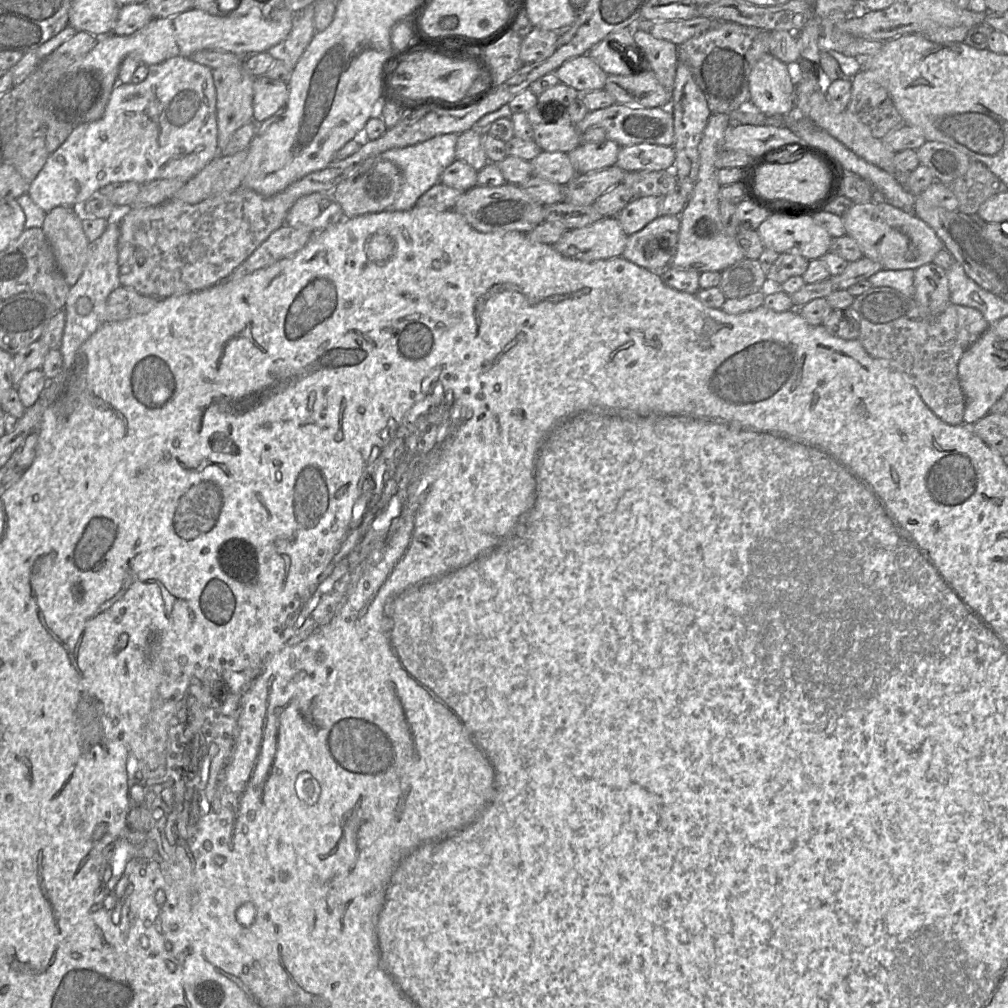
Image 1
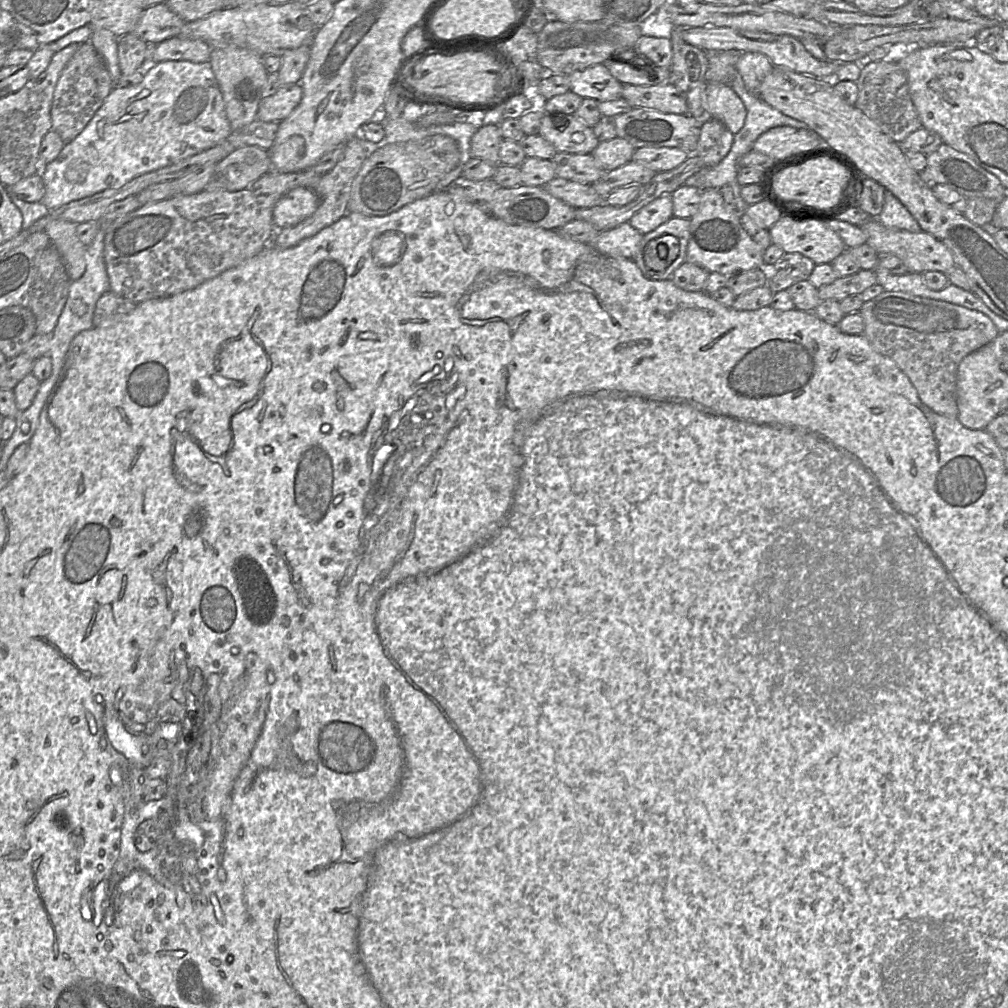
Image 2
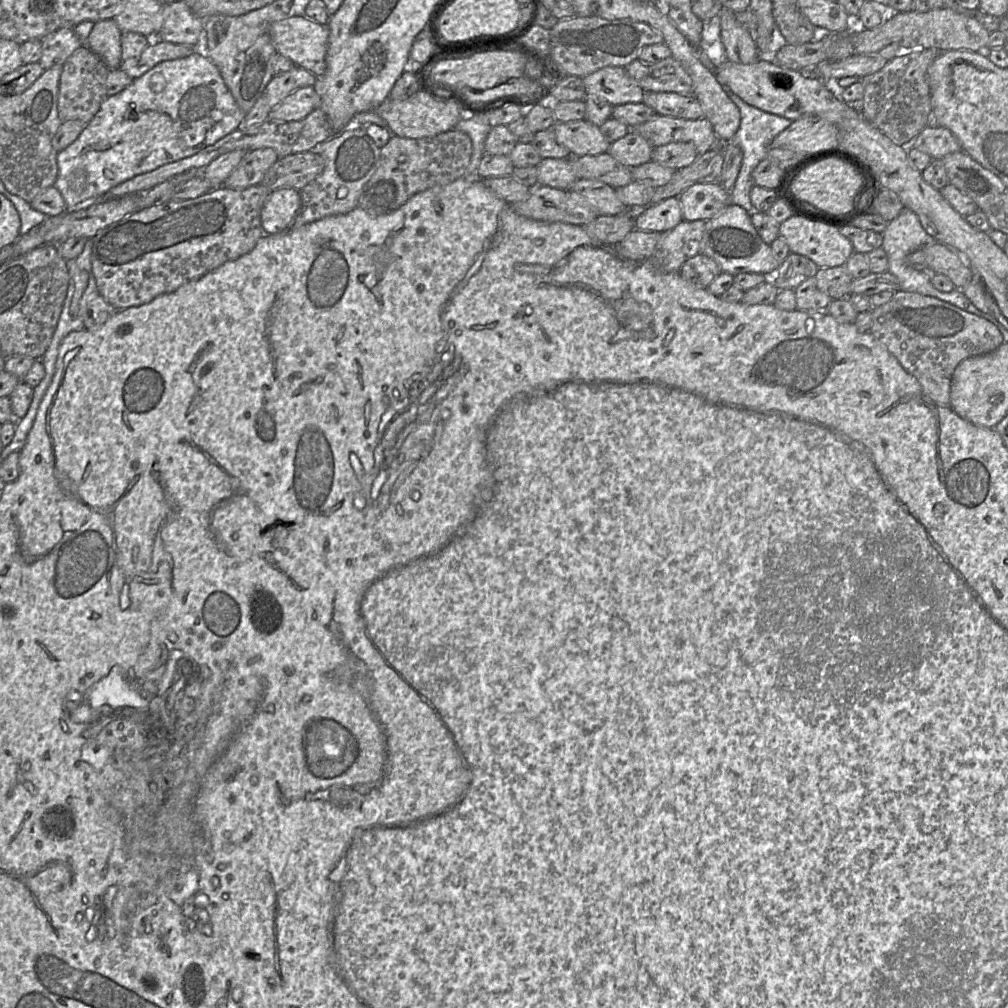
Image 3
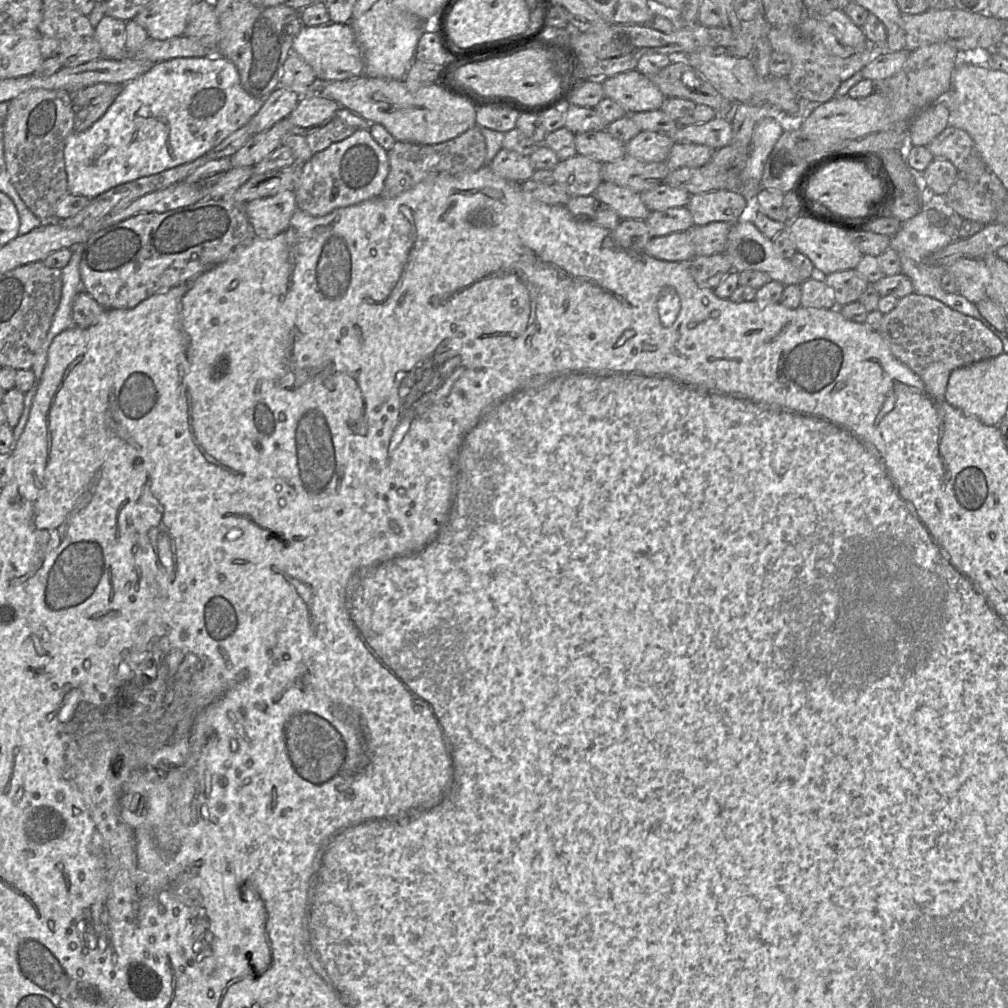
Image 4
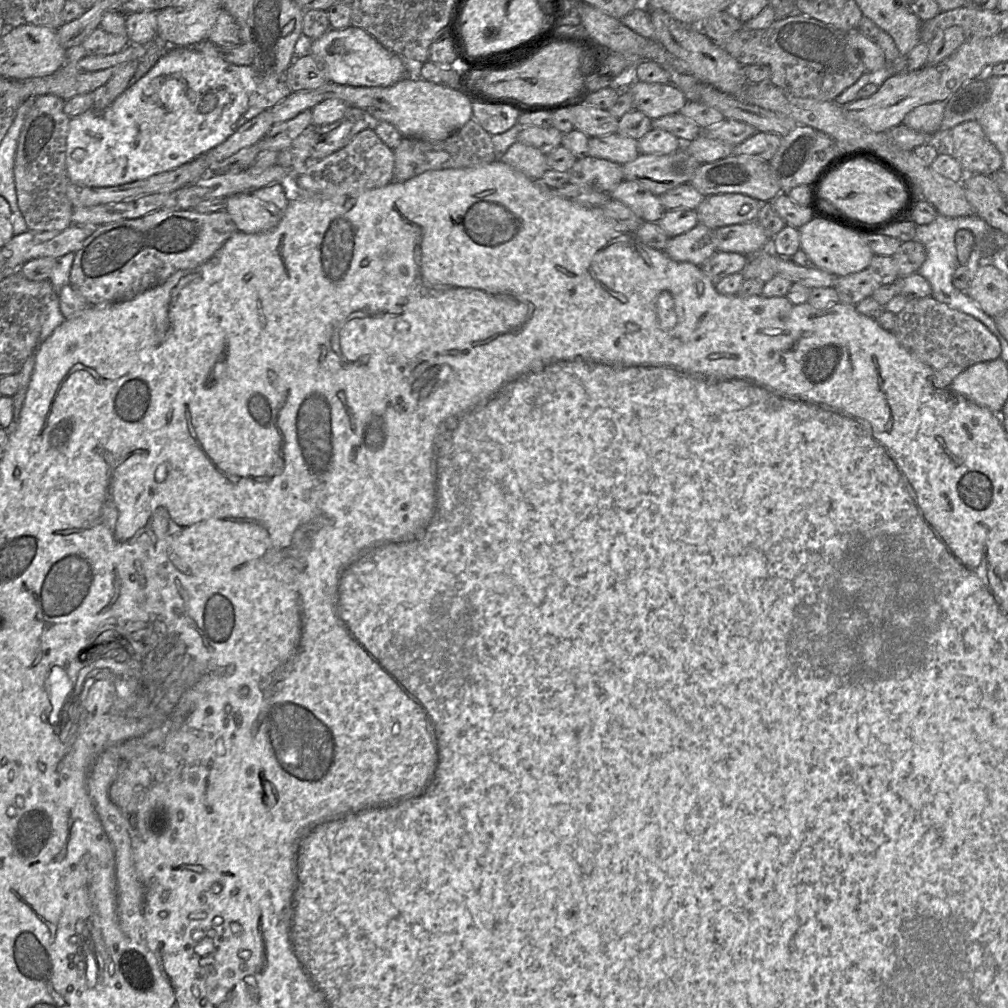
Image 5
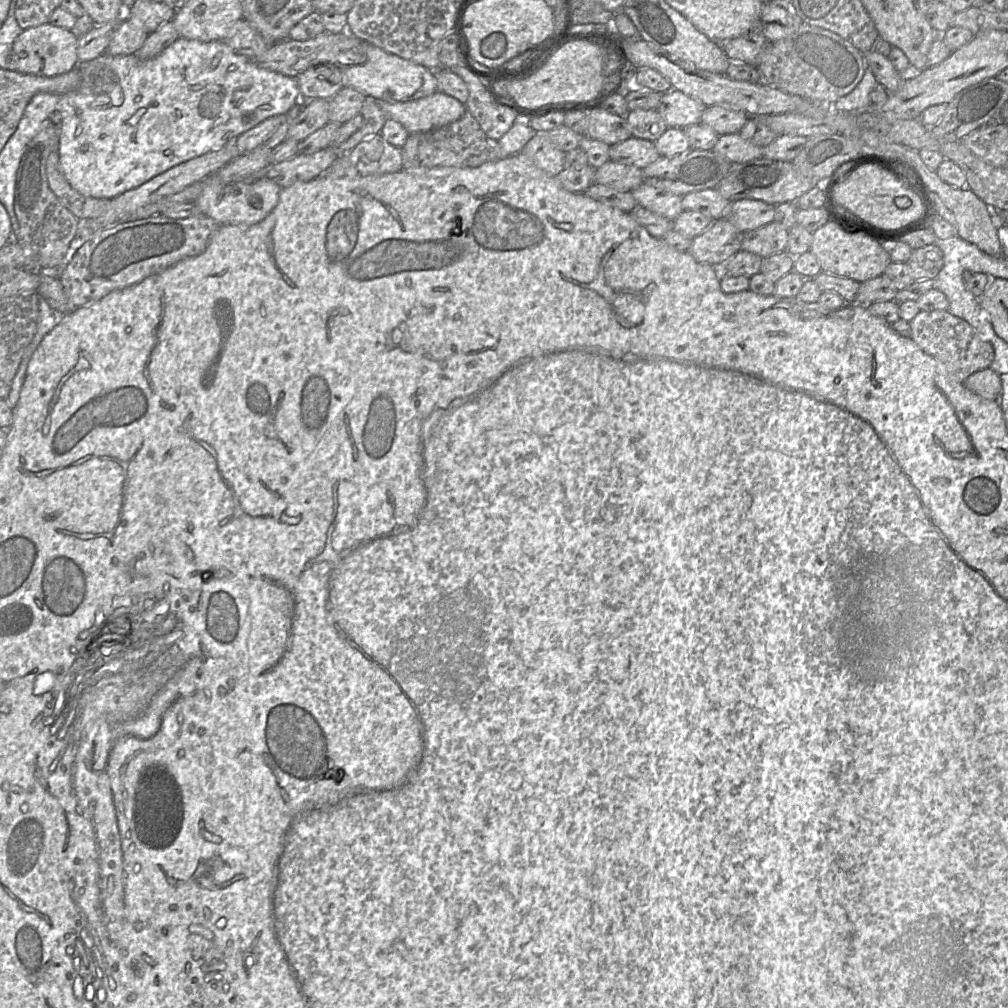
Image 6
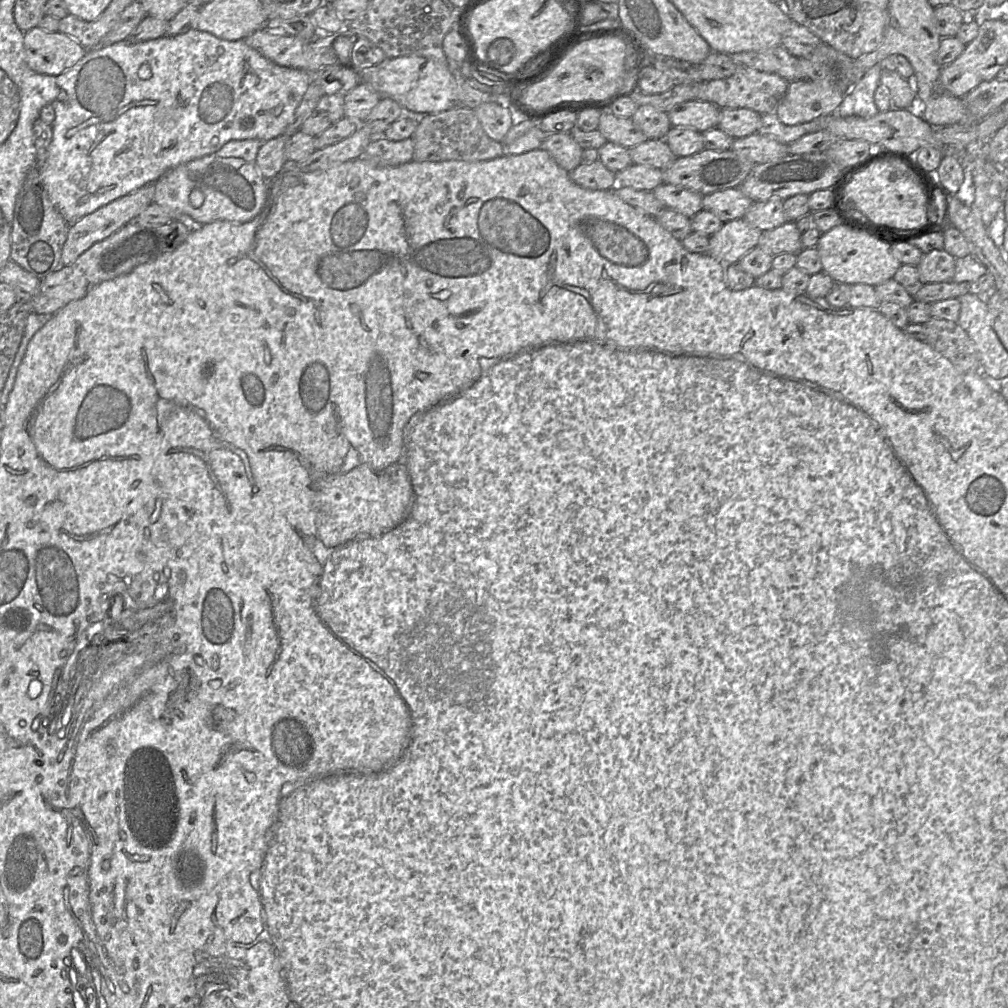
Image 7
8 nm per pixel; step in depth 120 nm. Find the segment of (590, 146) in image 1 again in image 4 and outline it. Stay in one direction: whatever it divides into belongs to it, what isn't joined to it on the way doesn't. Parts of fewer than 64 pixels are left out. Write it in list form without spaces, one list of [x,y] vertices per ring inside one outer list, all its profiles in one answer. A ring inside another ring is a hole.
[[[640,131],[626,143],[626,155],[644,162],[663,162],[674,143],[672,137],[666,133]]]

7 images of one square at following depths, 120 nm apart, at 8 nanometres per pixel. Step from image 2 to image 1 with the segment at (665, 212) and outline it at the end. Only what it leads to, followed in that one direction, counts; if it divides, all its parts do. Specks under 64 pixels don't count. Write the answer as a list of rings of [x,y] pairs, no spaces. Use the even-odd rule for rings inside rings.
[[[665,196],[633,198],[615,217],[629,236],[659,217],[660,204]]]

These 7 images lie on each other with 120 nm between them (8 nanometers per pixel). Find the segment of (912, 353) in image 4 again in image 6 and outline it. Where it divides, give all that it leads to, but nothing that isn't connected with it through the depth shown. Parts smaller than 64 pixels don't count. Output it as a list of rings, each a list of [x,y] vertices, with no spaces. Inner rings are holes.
[[[920,311],[909,324],[911,340],[927,355],[941,362],[959,383],[964,383],[973,373],[989,368],[994,360],[993,346],[983,340],[969,323],[948,311]]]

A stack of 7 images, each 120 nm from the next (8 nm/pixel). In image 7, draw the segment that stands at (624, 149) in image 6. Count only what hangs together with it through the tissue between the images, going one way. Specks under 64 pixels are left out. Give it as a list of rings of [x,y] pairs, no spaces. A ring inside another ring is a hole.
[[[664,138],[647,140],[628,149],[632,163],[660,170],[668,168],[677,158]]]

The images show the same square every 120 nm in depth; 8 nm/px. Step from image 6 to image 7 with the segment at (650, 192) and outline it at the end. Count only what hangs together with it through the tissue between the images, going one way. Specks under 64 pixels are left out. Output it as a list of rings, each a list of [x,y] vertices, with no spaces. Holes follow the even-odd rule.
[[[662,183],[652,192],[666,209],[675,210],[689,218],[703,210],[703,195],[681,186]]]

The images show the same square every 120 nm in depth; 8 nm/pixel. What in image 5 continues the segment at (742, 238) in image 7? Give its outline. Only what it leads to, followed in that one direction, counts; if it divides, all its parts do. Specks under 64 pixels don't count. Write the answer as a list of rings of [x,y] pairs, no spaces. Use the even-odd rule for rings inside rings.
[[[698,224],[690,231],[669,238],[664,252],[678,262],[700,266],[717,252],[713,242],[713,230]]]

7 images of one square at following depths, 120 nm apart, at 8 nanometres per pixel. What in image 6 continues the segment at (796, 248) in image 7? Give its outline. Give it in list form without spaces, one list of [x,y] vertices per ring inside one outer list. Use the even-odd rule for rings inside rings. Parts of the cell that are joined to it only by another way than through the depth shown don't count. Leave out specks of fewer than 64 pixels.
[[[771,222],[755,230],[742,233],[741,250],[766,258],[784,252],[788,244],[788,230]]]

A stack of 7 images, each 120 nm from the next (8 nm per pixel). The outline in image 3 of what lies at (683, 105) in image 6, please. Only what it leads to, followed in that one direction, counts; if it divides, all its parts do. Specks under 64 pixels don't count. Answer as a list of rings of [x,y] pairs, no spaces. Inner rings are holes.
[[[604,67],[583,77],[587,97],[597,97],[612,106],[641,103],[645,91],[627,74],[624,67]]]

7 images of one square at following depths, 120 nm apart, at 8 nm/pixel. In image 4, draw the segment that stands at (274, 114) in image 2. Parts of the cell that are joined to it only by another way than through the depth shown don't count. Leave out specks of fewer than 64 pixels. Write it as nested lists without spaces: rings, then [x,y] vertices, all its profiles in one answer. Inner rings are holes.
[[[303,95],[288,119],[295,127],[310,128],[328,120],[341,107],[332,99]]]

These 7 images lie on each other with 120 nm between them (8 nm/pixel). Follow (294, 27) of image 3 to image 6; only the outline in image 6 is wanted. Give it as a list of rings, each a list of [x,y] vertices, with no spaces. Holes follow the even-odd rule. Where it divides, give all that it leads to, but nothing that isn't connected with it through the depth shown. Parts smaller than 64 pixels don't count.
[[[367,43],[365,53],[367,60],[363,64],[340,69],[344,86],[352,87],[364,96],[387,102],[415,100],[438,91],[434,70],[389,53],[371,43]]]

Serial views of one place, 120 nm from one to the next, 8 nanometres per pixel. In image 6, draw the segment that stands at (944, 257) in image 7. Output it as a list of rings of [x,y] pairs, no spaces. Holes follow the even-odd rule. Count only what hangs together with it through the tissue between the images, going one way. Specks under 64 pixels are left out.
[[[935,245],[912,249],[912,254],[906,262],[909,274],[914,282],[933,280],[943,267],[942,251]]]

